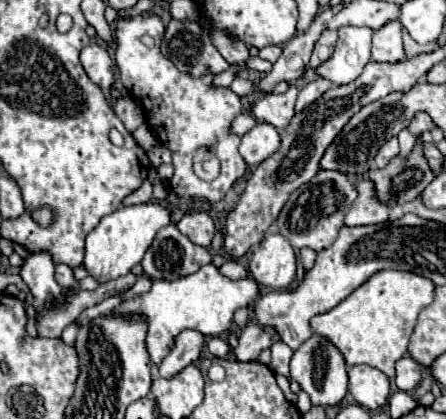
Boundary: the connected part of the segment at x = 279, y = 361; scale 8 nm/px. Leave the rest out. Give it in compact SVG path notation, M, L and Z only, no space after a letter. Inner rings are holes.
M276 341L272 345L272 361L270 361L270 369L278 375L284 375L288 381L290 381L290 369L288 369L288 363L290 363L290 357L292 357L292 349L282 343L282 341Z

